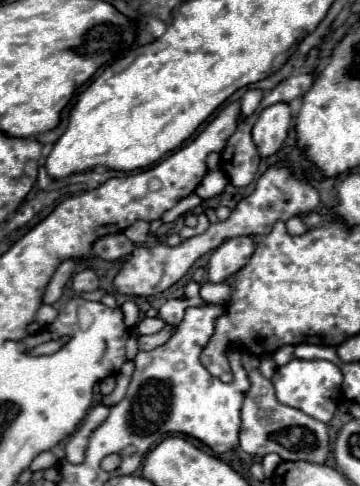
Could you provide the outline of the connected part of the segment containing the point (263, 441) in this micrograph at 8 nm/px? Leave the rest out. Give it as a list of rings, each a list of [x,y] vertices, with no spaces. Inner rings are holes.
[[[248,352],[242,354],[242,366],[250,378],[250,390],[244,396],[242,406],[242,426],[238,444],[246,454],[264,456],[268,452],[276,452],[282,460],[306,460],[306,462],[324,462],[328,456],[328,428],[324,422],[296,410],[284,406],[276,400],[272,382],[266,380],[258,370],[258,358]]]

